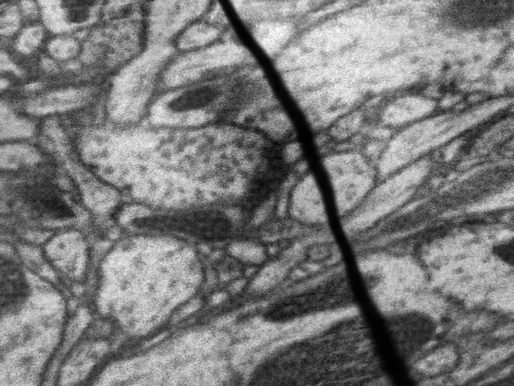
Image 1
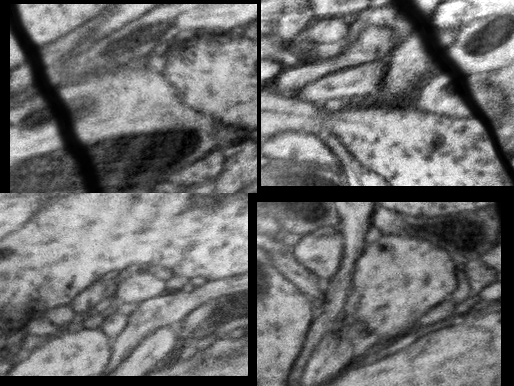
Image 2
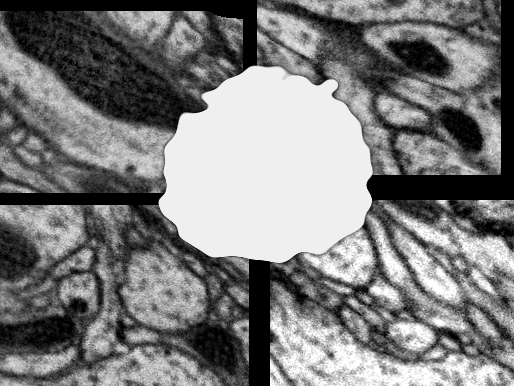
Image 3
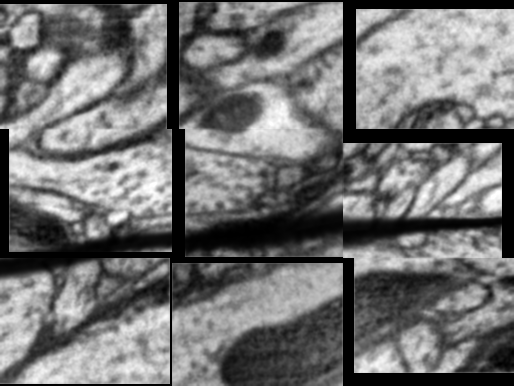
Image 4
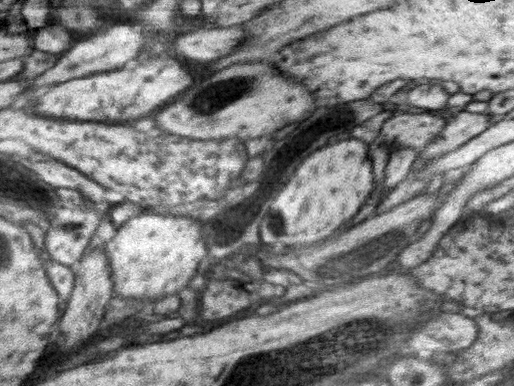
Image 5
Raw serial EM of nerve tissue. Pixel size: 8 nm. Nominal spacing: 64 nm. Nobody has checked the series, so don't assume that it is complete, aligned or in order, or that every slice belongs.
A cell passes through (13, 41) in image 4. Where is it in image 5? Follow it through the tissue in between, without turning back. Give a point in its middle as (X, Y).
(35, 11)

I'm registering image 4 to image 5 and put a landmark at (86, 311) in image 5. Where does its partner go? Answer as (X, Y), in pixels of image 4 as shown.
(82, 285)

